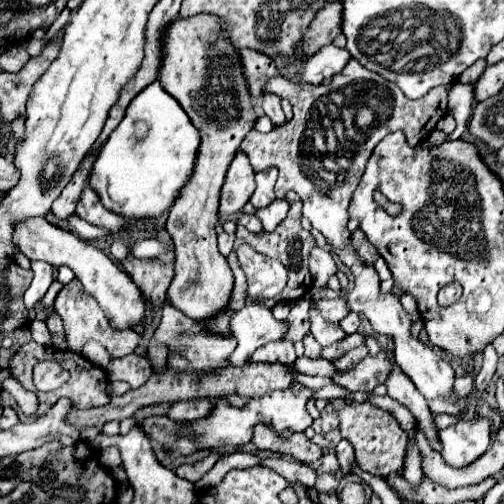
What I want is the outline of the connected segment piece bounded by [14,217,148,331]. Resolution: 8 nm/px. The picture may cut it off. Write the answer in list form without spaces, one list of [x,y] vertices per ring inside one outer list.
[[[40,217],[20,223],[16,227],[14,237],[16,237],[16,245],[20,247],[20,251],[28,259],[46,261],[54,267],[68,265],[76,273],[76,277],[80,279],[80,283],[84,287],[84,293],[90,293],[98,301],[98,305],[106,313],[112,329],[126,331],[126,329],[132,329],[132,327],[140,325],[142,321],[148,319],[146,301],[144,301],[144,295],[140,293],[138,285],[104,251],[100,251],[92,243],[82,241],[78,235],[74,235],[70,231],[64,231],[64,229],[52,225],[46,219],[40,219]]]

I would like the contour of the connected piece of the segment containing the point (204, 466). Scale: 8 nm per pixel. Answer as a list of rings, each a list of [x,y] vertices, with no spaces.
[[[210,453],[206,459],[202,459],[202,461],[198,461],[198,463],[180,465],[180,467],[176,469],[176,475],[182,477],[182,479],[188,479],[188,481],[192,481],[192,483],[196,483],[196,481],[200,481],[200,477],[202,477],[206,471],[212,469],[216,461],[218,461],[218,453]]]

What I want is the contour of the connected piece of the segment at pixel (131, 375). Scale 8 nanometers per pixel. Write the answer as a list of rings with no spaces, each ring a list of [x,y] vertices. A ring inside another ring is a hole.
[[[132,353],[132,355],[126,355],[122,359],[114,359],[108,369],[108,379],[110,381],[126,381],[132,389],[138,389],[140,385],[144,385],[148,381],[148,377],[152,375],[152,369],[150,369],[150,363],[148,359]]]

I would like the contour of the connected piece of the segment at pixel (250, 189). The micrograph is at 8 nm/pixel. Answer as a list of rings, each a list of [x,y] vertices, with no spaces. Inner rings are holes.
[[[238,151],[234,161],[230,163],[230,169],[226,173],[226,181],[222,187],[220,197],[220,215],[228,217],[238,213],[254,193],[254,169],[248,161],[248,155],[244,151]]]

